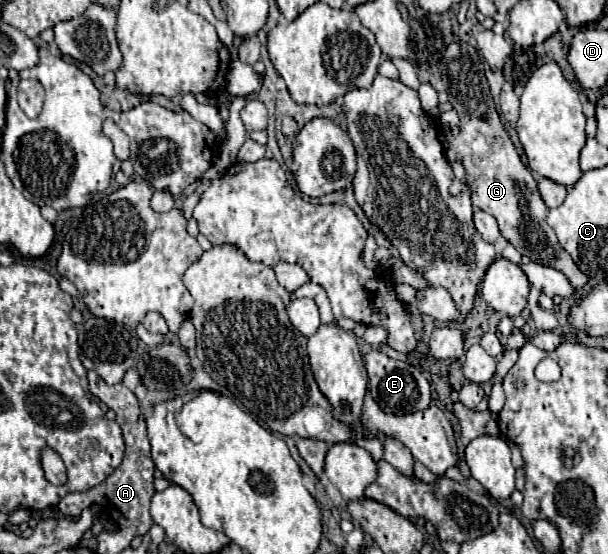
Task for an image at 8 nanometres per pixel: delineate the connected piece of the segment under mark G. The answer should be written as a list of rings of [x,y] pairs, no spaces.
[[[453,41],[439,63],[441,79],[445,91],[449,93],[449,103],[459,113],[461,133],[453,137],[449,130],[443,130],[442,143],[444,155],[453,161],[461,159],[467,169],[467,183],[473,189],[473,205],[493,215],[499,223],[501,235],[517,247],[521,255],[527,255],[535,263],[543,263],[561,271],[575,291],[581,291],[587,283],[587,275],[579,271],[571,255],[559,245],[555,231],[547,225],[547,207],[537,191],[537,183],[531,171],[521,163],[501,119],[495,111],[493,97],[485,79],[485,65],[477,49],[463,41]]]

